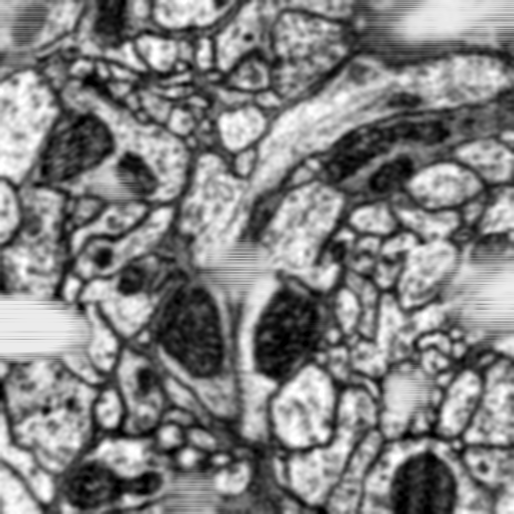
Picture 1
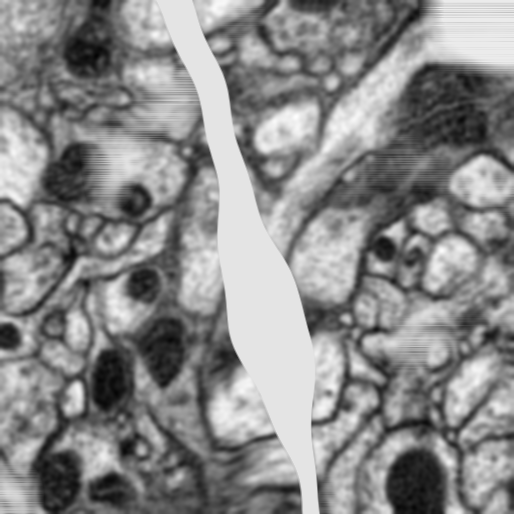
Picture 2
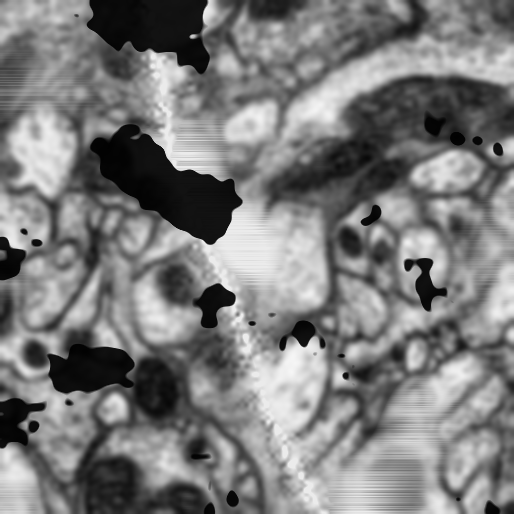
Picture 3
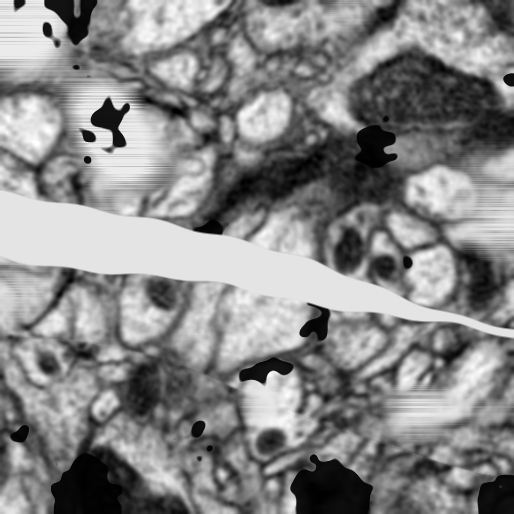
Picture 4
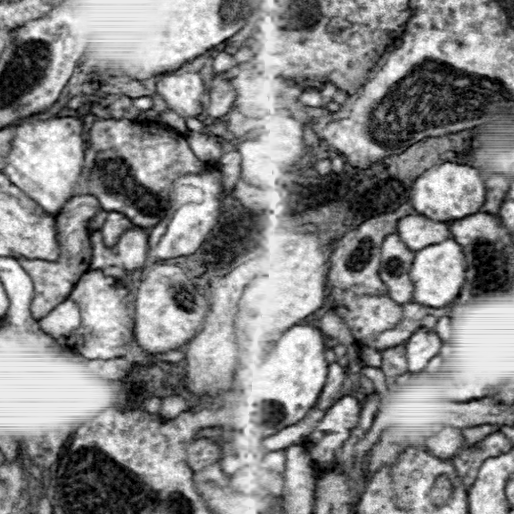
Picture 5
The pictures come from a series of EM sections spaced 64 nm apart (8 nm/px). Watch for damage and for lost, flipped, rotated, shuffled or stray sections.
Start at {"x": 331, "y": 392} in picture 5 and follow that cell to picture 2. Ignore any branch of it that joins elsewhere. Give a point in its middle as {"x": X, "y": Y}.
{"x": 358, "y": 368}

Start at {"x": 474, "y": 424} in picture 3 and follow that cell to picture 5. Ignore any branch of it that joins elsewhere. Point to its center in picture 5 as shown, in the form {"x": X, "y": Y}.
{"x": 444, "y": 446}

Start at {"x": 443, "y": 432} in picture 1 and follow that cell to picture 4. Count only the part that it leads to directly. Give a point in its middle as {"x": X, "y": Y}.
{"x": 468, "y": 380}

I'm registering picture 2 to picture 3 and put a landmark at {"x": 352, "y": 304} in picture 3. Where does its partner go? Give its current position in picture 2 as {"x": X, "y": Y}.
{"x": 372, "y": 302}

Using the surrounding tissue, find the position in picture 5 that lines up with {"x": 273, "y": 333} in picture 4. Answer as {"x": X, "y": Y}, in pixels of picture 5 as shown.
{"x": 289, "y": 298}

